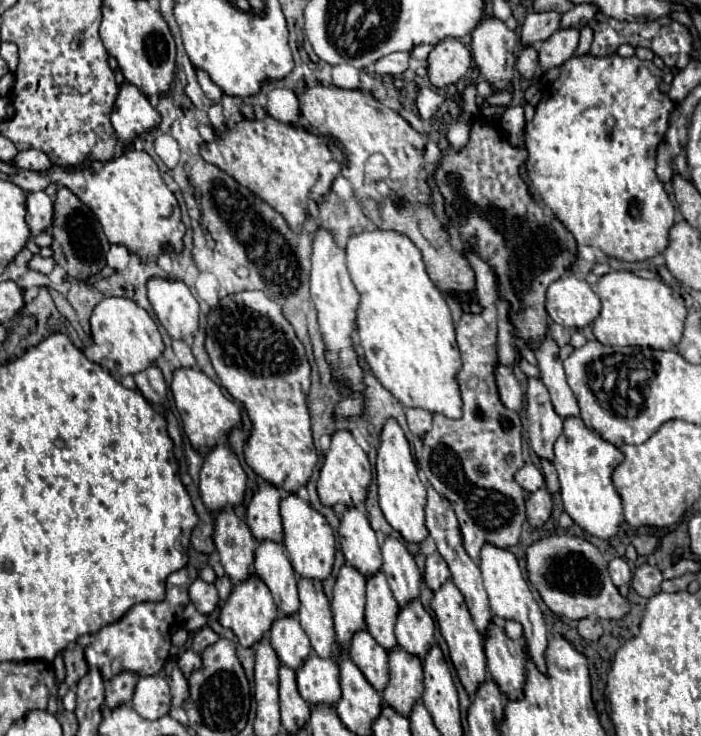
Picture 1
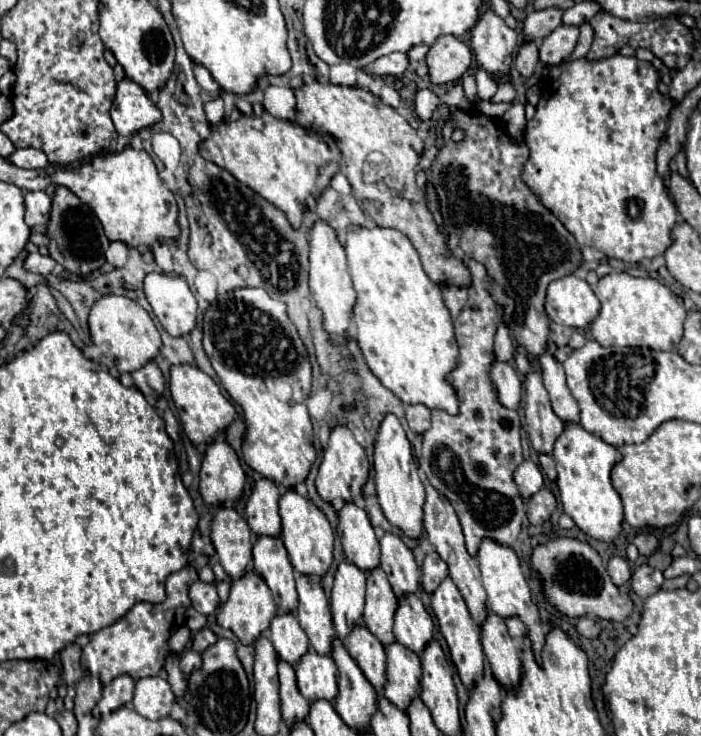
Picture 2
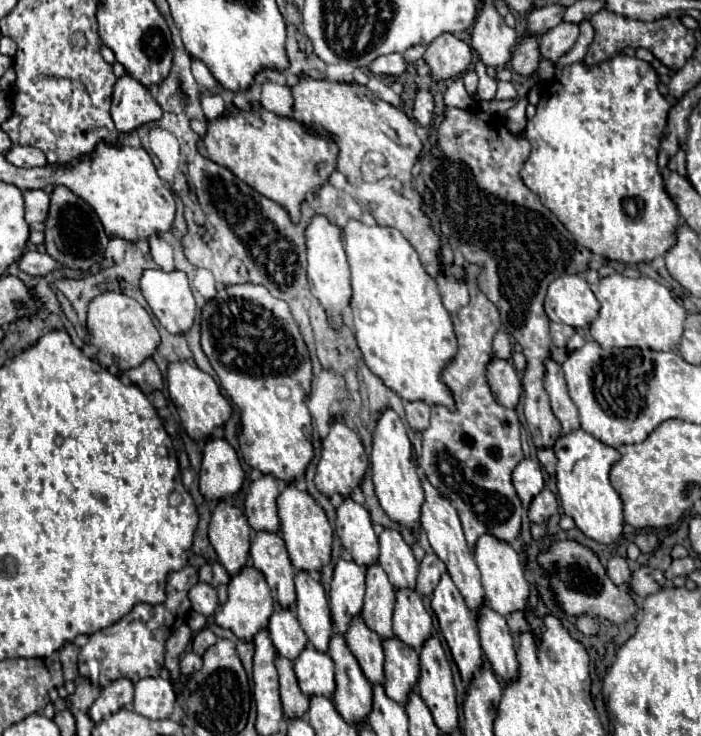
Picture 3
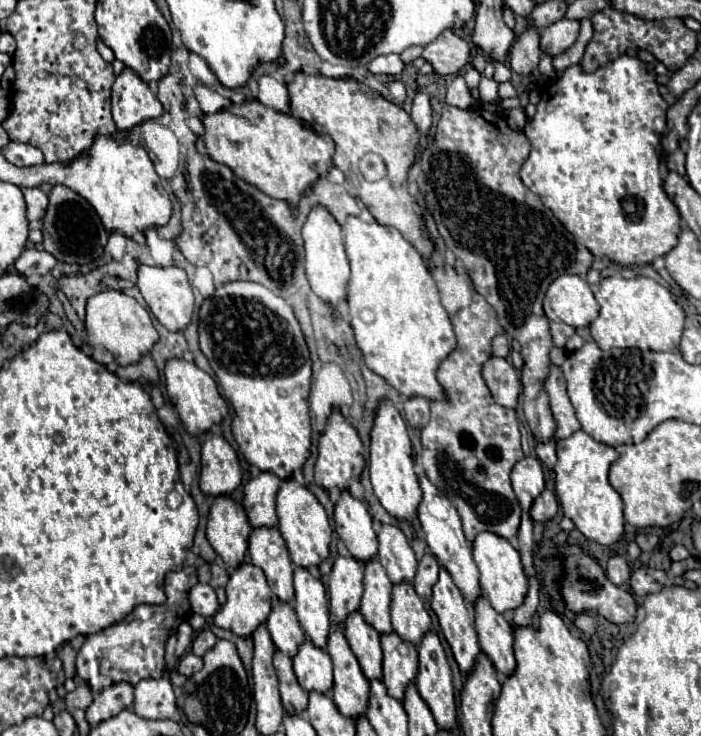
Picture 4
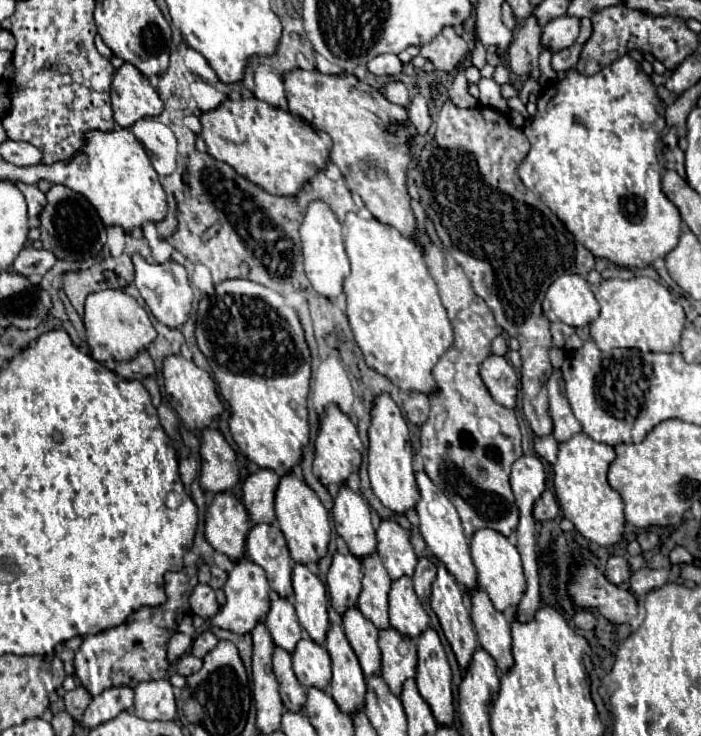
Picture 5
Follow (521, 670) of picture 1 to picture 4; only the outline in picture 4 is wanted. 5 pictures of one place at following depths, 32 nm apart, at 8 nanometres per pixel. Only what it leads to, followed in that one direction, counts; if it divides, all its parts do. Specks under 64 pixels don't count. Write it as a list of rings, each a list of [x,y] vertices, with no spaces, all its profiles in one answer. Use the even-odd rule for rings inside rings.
[[[480,594],[474,602],[474,622],[476,622],[480,648],[490,656],[496,670],[504,676],[512,674],[516,668],[514,650],[512,650],[514,644],[512,626],[502,614],[498,614],[492,608],[492,604],[484,594]]]

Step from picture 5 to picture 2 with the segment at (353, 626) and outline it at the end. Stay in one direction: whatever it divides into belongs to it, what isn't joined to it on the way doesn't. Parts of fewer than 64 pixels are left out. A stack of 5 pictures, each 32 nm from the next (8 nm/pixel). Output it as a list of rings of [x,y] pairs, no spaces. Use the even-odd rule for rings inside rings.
[[[356,624],[352,632],[344,638],[344,646],[364,672],[364,676],[370,680],[374,688],[382,688],[386,682],[386,654],[384,646],[364,624]]]

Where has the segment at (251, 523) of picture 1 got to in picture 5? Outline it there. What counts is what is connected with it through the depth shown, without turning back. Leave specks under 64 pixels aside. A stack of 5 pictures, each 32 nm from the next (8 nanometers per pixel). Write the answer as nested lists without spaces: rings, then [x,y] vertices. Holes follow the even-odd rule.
[[[258,468],[256,472],[248,474],[242,486],[242,502],[252,518],[252,522],[274,522],[274,492],[278,486],[280,476],[274,470]]]

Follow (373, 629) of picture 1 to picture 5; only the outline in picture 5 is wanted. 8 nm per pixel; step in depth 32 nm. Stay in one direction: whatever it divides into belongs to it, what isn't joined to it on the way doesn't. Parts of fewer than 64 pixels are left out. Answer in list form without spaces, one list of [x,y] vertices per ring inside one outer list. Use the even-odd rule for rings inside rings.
[[[378,552],[362,558],[362,592],[358,598],[358,610],[376,626],[390,628],[388,622],[388,590],[390,576],[382,566]]]

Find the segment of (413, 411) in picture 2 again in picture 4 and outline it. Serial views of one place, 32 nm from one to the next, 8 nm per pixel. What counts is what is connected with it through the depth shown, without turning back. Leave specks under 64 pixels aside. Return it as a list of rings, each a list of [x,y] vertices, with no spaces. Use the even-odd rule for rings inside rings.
[[[422,396],[406,398],[404,400],[404,412],[406,412],[406,420],[410,422],[410,426],[422,428],[430,420],[430,402],[424,400]]]

